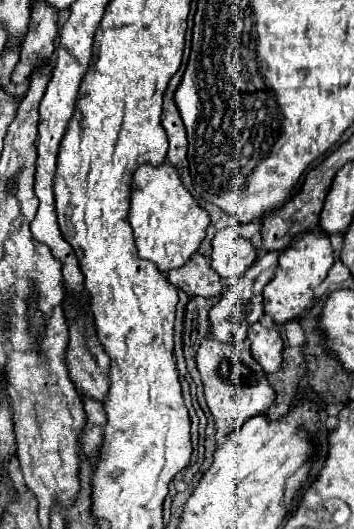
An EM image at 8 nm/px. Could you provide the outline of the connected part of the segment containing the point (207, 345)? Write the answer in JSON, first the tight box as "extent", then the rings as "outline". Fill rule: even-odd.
{"extent":[197,338,275,436],"outline":[[[205,338],[197,350],[197,368],[201,374],[207,406],[215,418],[215,428],[219,434],[229,436],[249,418],[267,414],[275,400],[275,390],[269,384],[267,374],[245,346],[217,344],[215,340]]]}

